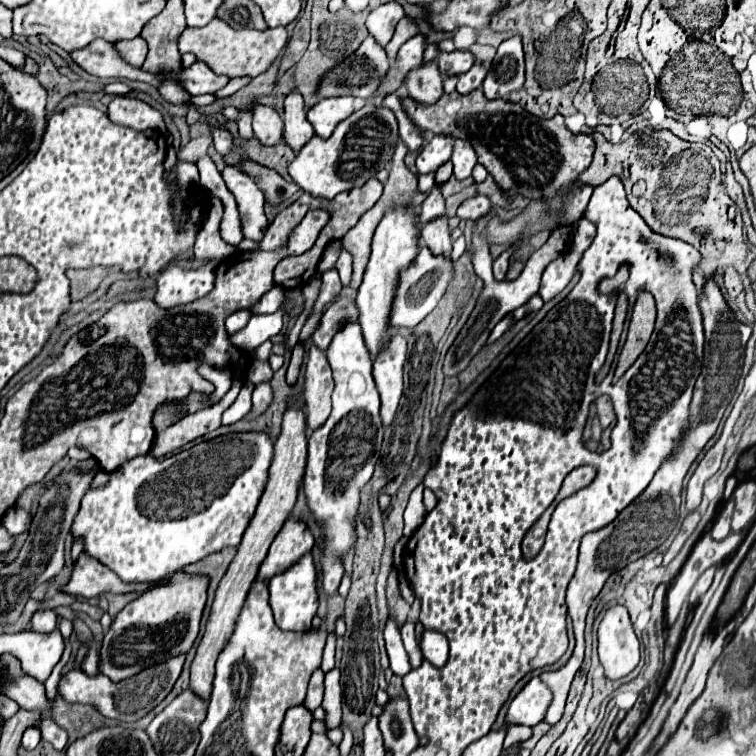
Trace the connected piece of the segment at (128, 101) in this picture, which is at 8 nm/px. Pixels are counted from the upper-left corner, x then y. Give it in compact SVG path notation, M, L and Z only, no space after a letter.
M114 97L112 103L108 105L108 119L116 125L130 127L134 131L146 131L146 129L164 131L166 129L164 119L156 109L132 97Z

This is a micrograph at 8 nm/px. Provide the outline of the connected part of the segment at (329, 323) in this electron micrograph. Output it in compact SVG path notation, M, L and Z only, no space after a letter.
M336 297L336 299L328 305L328 309L324 311L324 315L322 315L322 319L320 319L320 325L318 325L318 329L314 331L314 335L312 335L312 343L314 343L318 349L326 351L328 345L330 345L330 341L332 341L332 337L334 337L340 329L344 329L344 325L356 323L356 321L358 321L356 303L354 303L352 299L348 299L348 297Z

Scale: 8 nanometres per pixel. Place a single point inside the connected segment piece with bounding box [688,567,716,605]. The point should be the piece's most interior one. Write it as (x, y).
(705, 581)

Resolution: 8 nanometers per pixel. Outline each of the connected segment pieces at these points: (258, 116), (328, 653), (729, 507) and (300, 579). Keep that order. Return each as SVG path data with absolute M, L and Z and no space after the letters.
M250 105L252 111L252 127L262 145L276 145L282 137L282 119L280 115L266 105Z
M330 633L328 635L328 643L326 643L326 649L324 649L324 659L322 659L322 671L328 673L334 669L334 647L336 647L336 635Z
M728 501L728 503L718 511L718 515L716 515L714 523L712 523L712 529L710 529L710 535L714 537L714 541L722 541L724 537L728 537L732 511L734 511L734 503L732 503L732 501Z
M312 553L303 556L284 573L268 579L270 607L274 611L276 625L284 631L308 631L310 623L318 611L318 589L316 589L316 565Z

